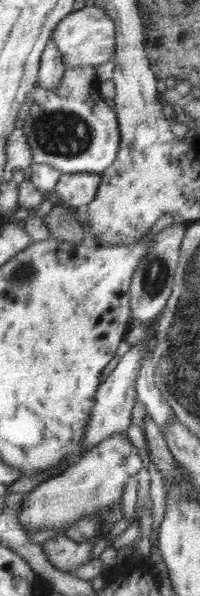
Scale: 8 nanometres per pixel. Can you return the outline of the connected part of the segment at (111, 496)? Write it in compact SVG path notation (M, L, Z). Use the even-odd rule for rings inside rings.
M126 431L104 438L60 475L53 476L24 496L18 521L25 530L61 529L80 518L94 516L99 508L109 507L121 499L127 478L143 468L137 447Z

